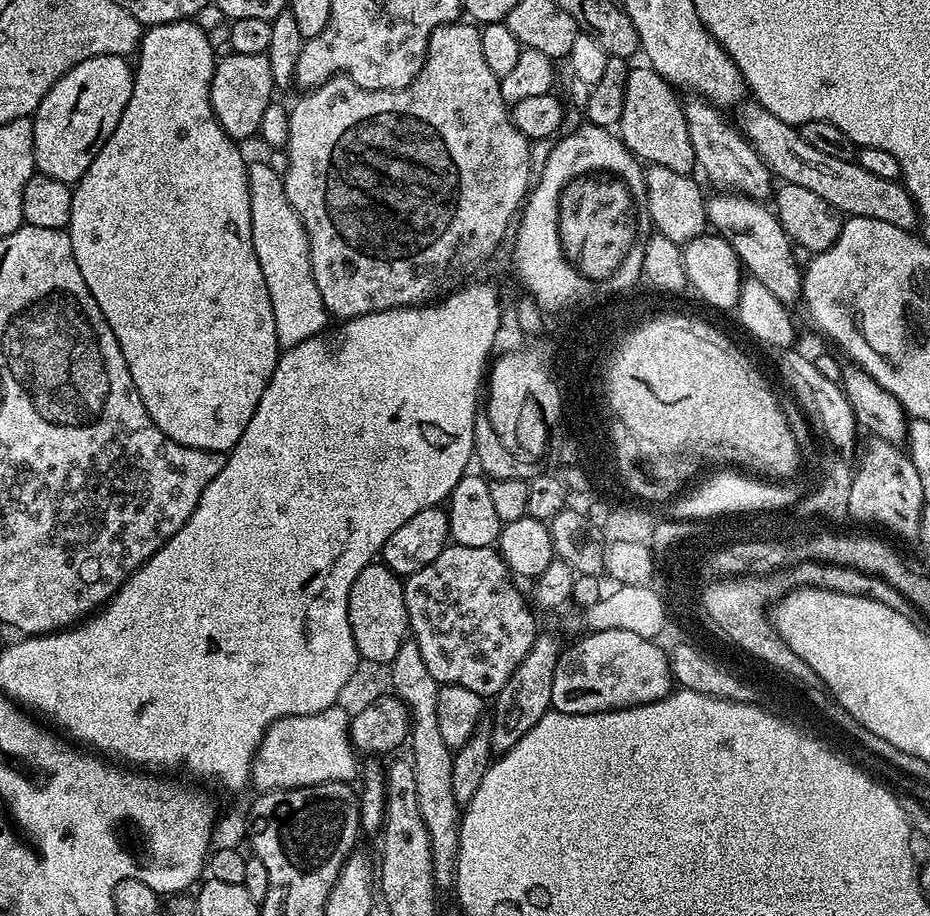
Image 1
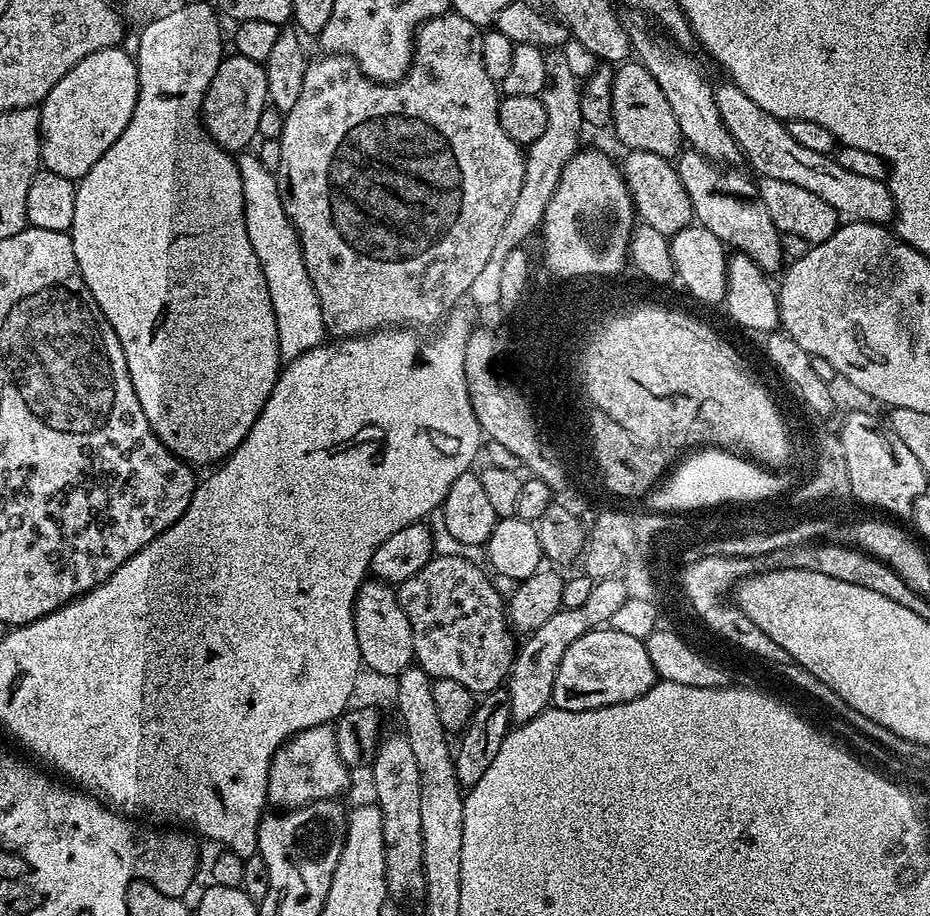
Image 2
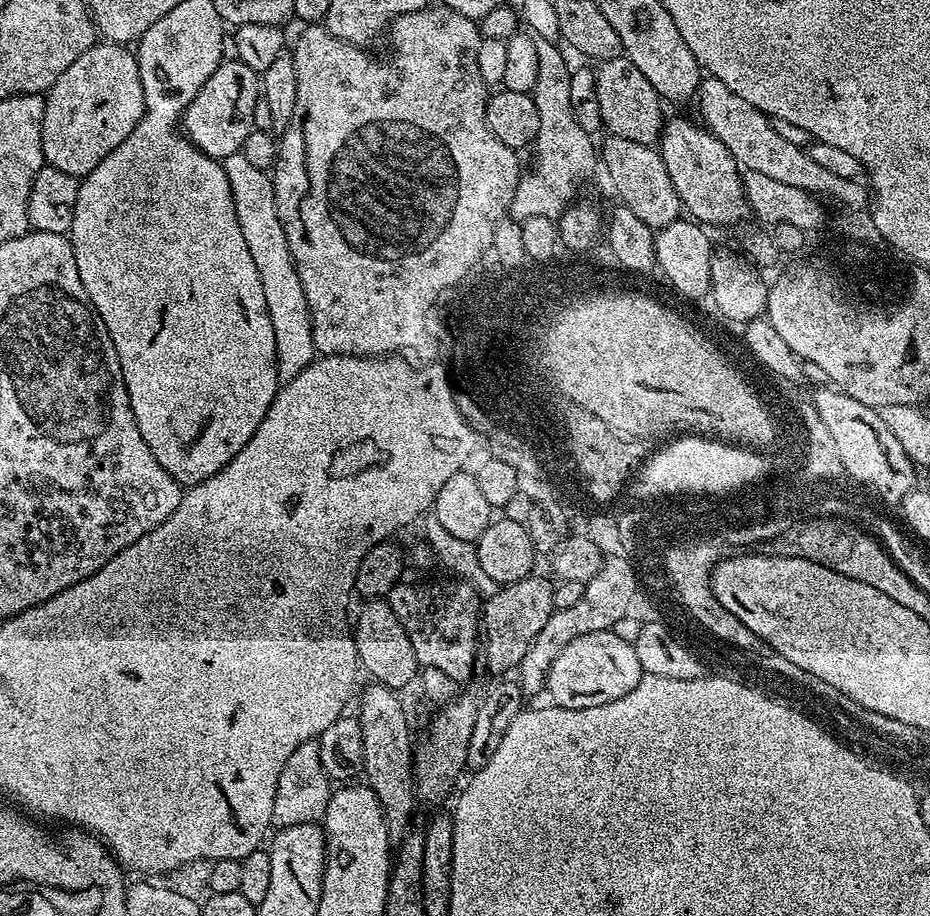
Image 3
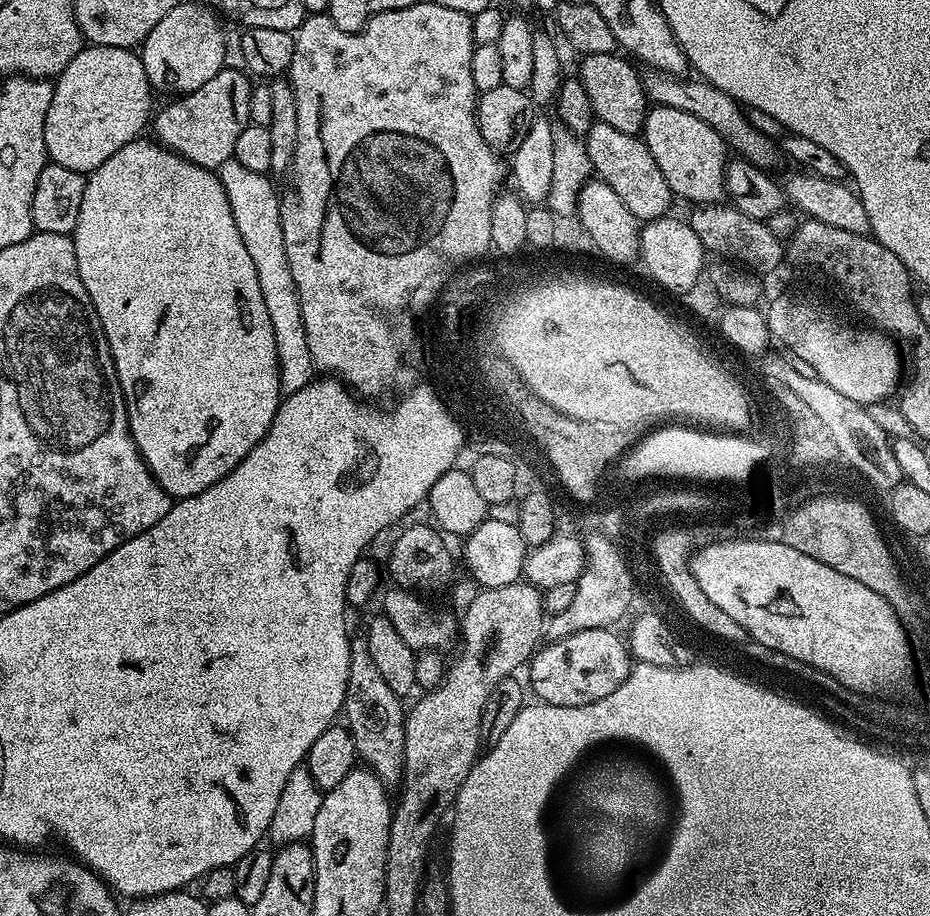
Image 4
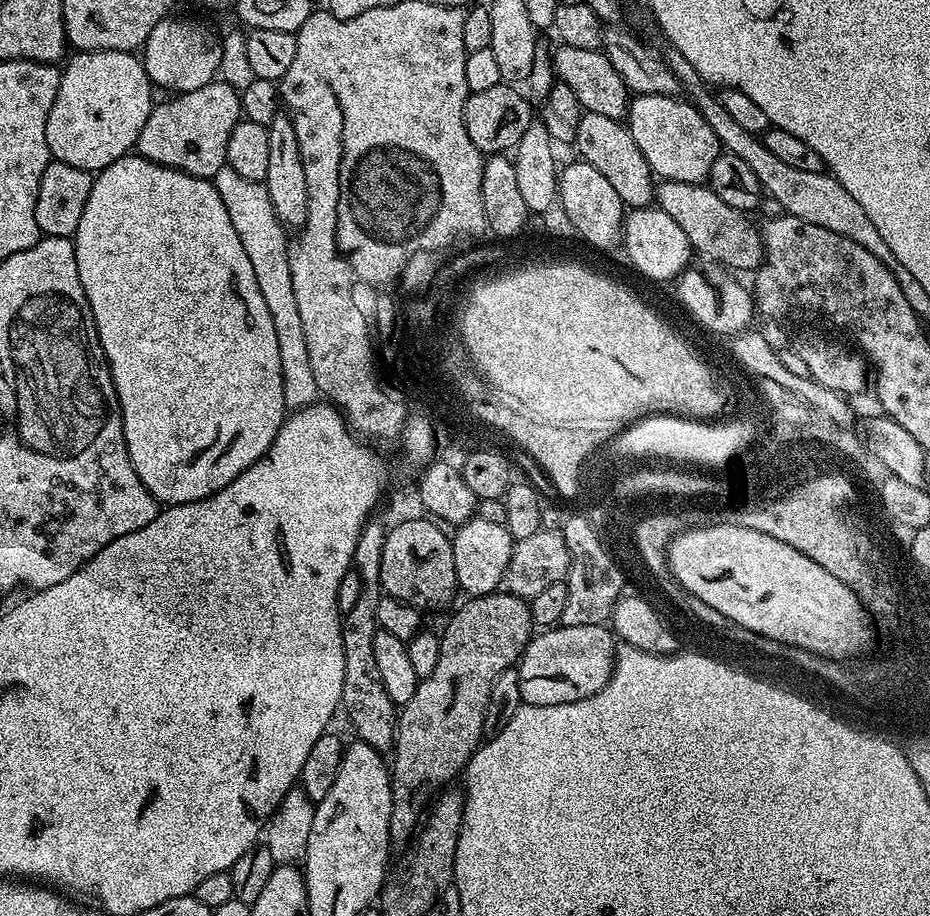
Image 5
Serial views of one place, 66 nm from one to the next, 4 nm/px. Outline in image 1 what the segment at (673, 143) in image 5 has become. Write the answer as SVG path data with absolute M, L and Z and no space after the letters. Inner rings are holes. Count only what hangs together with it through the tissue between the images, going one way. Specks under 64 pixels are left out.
M716 194L707 201L708 223L738 254L743 271L762 282L784 305L792 306L802 296L802 269L794 262L792 239L782 230L775 211L765 203L739 194Z

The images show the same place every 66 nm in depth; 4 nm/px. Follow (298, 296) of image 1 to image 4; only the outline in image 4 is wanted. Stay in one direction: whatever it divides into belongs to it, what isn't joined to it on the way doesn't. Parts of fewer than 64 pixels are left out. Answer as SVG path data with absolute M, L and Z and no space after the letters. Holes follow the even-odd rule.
M240 158L222 162L218 175L222 190L226 190L238 234L242 234L242 242L254 262L255 272L258 273L258 286L262 286L262 302L266 302L270 326L274 326L274 342L280 367L280 391L284 396L289 396L312 383L314 369L310 346L306 346L306 326L302 326L302 306L298 290L294 286L294 274L290 274L290 262L286 262L286 242L282 242L282 196L276 193L275 186L271 184L273 181L267 175L264 177L262 173L247 168Z

